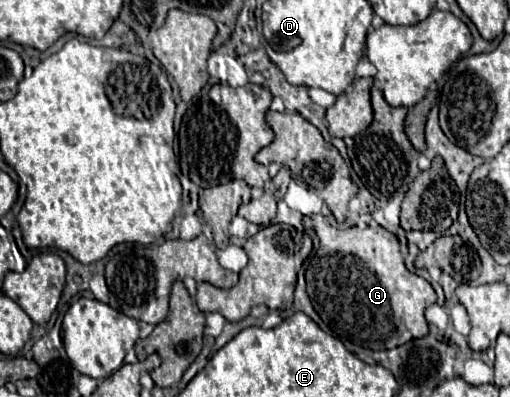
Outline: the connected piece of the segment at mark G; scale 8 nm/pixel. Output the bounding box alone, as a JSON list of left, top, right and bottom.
[306,215,436,351]

